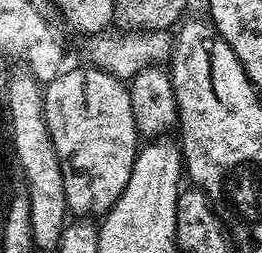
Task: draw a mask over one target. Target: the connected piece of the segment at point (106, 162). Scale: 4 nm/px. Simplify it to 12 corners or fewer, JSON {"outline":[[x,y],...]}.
{"outline":[[91,64],[43,87],[69,211],[103,216],[130,184],[127,85]]}

